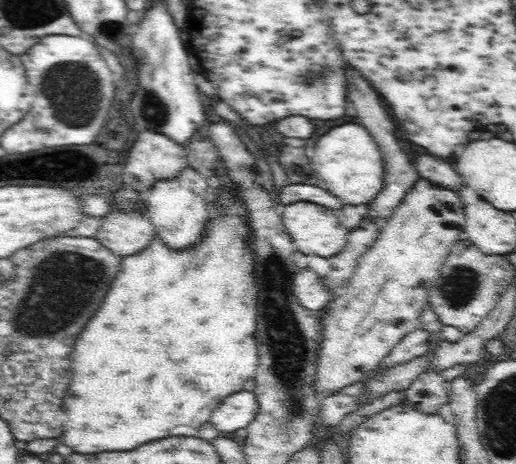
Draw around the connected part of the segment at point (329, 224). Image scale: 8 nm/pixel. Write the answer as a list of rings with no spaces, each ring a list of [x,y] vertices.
[[[292,203],[282,206],[282,219],[287,231],[291,234],[292,242],[298,251],[305,255],[318,255],[319,257],[333,257],[347,245],[347,235],[350,231],[340,223],[339,218],[332,209],[315,203]]]

